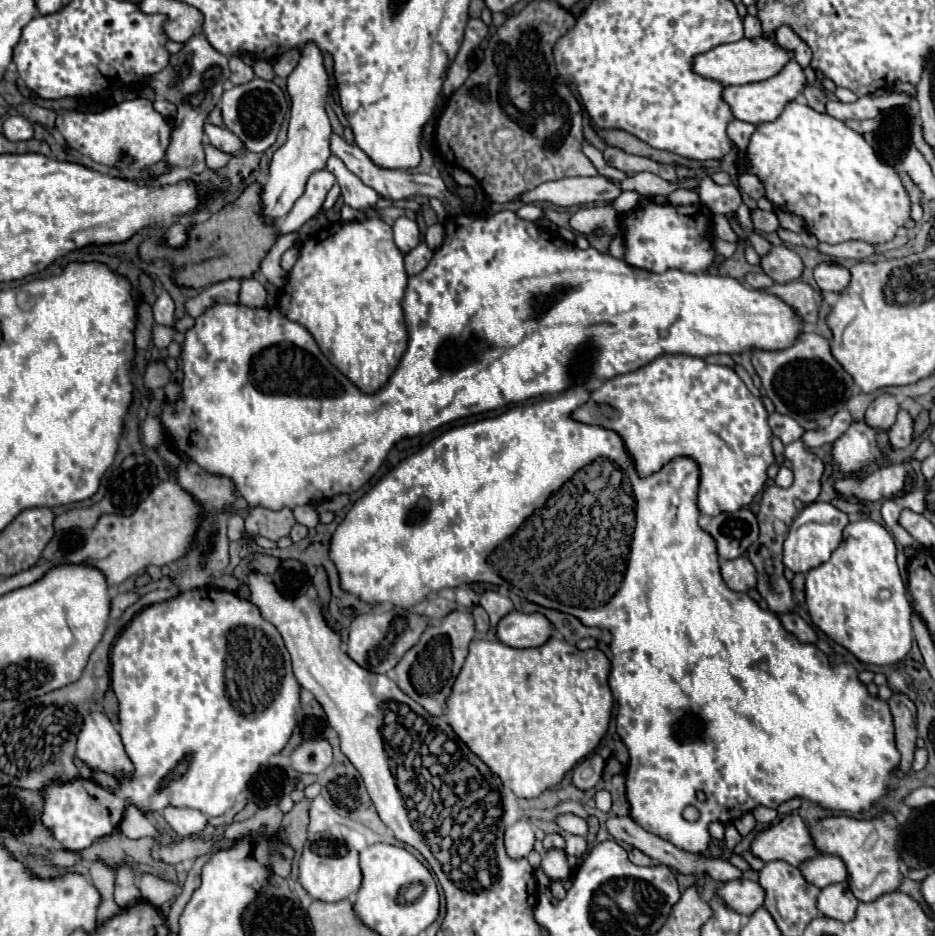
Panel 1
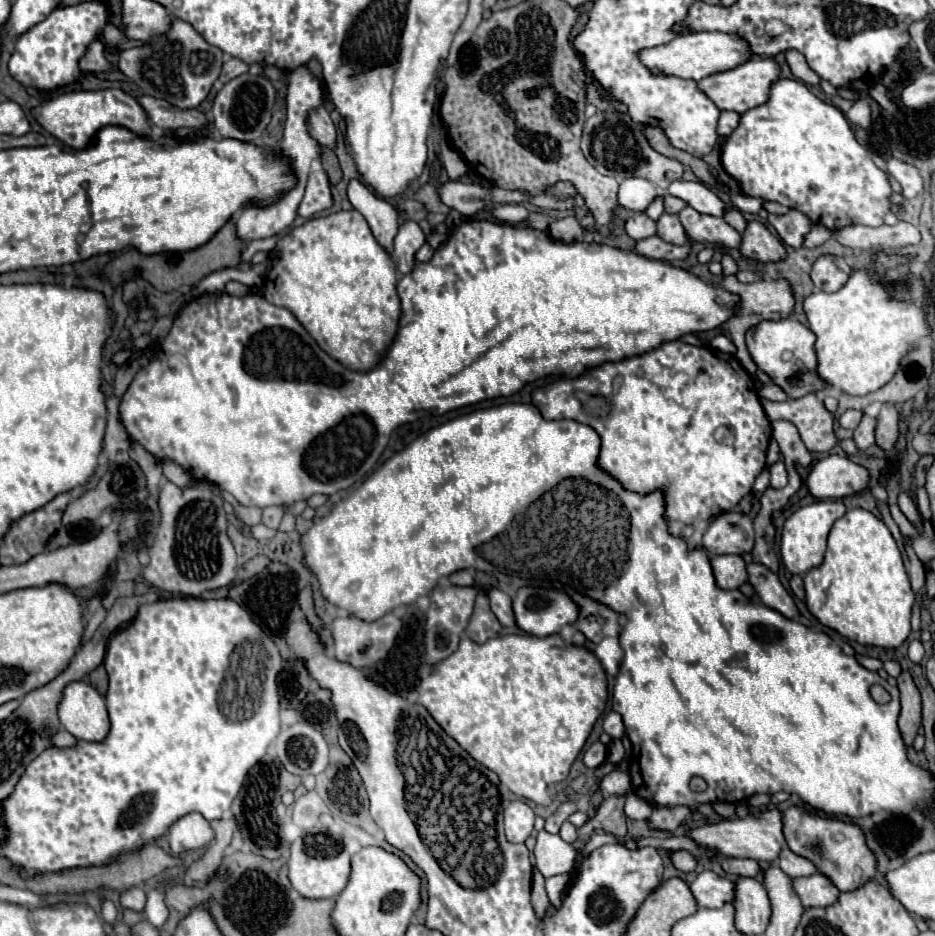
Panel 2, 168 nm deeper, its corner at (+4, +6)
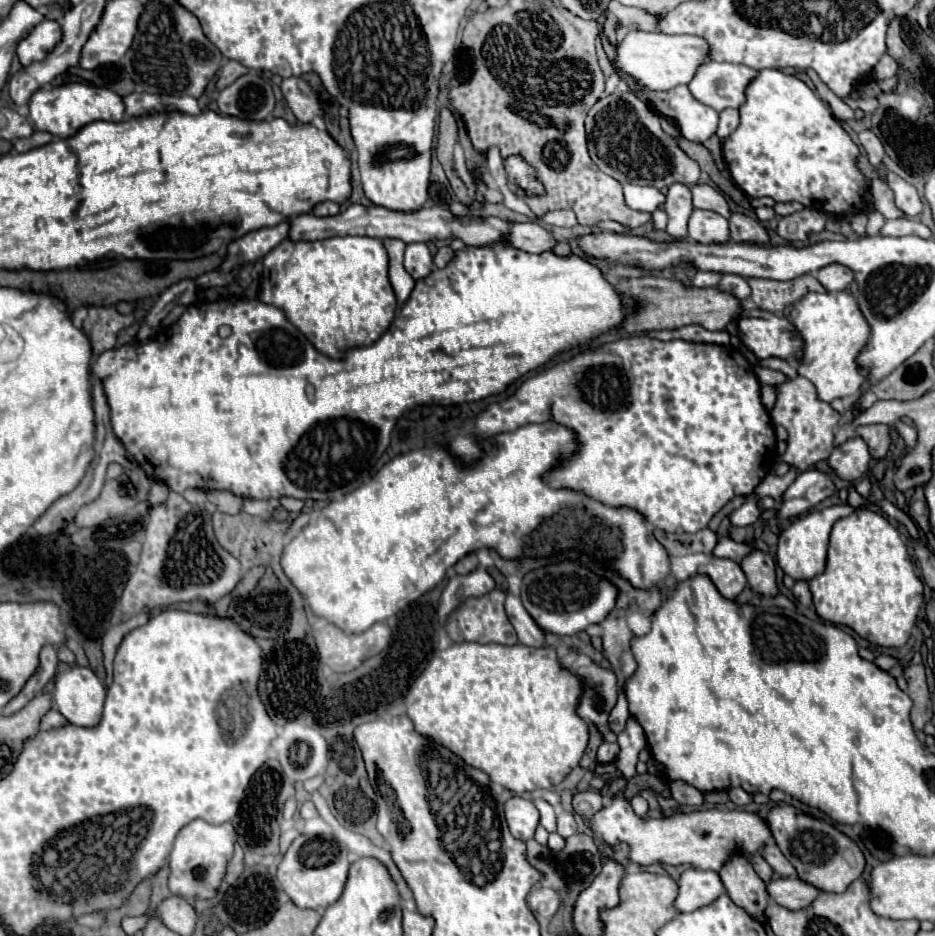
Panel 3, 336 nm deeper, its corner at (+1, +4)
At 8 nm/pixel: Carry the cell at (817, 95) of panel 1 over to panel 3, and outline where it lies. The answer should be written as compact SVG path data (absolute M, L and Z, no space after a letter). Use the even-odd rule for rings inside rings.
M806 70L806 74L810 76L812 84L816 86L816 92L818 92L818 96L820 96L820 100L830 108L830 112L832 112L838 120L846 122L846 120L852 120L852 118L854 118L854 112L850 110L850 106L848 106L840 96L836 96L824 82L820 82L820 78L818 78L818 74L816 74L814 70Z

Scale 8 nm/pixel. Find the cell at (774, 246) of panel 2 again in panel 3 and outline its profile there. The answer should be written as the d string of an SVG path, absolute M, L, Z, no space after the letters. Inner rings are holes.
M732 212L728 222L730 222L730 238L734 238L734 242L762 242L762 244L770 242L768 232L754 218L748 218L740 212Z

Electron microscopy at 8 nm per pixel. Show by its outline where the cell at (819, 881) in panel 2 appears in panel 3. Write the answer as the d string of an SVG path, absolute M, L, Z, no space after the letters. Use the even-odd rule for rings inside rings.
M776 878L776 880L770 880L766 884L766 890L768 890L768 896L788 908L788 910L800 910L800 908L806 908L816 896L818 896L818 890L814 886L806 886L806 882L798 880L798 878Z

